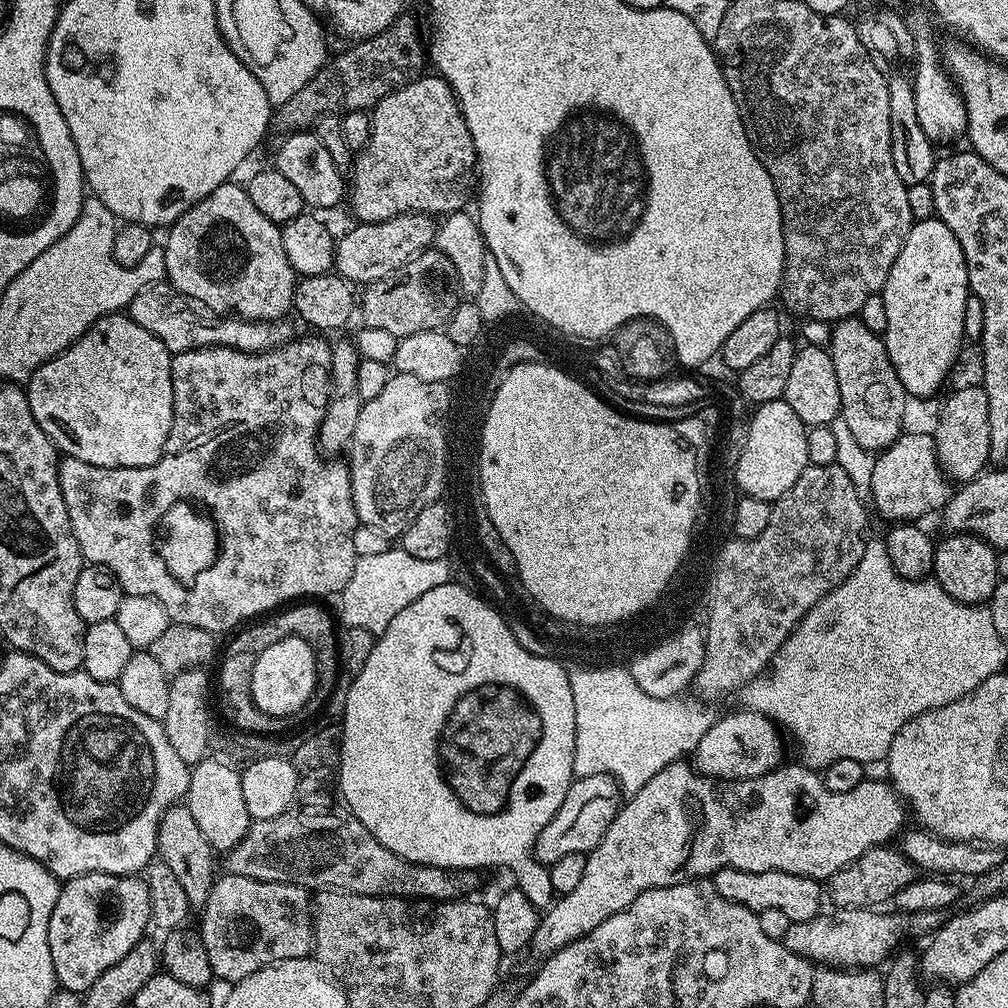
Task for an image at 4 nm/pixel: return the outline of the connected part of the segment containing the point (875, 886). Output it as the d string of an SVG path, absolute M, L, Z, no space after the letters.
M881 846L866 850L862 858L847 864L842 870L838 870L826 881L826 896L833 900L837 909L844 908L871 908L879 909L887 902L895 901L896 895L910 882L918 879L918 869L910 858L906 858L904 853L896 846Z

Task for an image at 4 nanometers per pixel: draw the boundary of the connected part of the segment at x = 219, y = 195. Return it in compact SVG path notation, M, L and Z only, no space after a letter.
M236 182L218 186L202 202L183 212L167 232L168 241L162 244L167 283L204 305L209 313L231 314L241 320L282 320L293 311L298 277L286 258L286 250L282 250L280 228L250 202L247 187L239 188Z

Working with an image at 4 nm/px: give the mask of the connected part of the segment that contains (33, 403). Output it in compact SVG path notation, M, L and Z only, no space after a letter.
M113 314L103 316L93 322L79 338L64 352L59 352L54 358L50 358L32 377L26 382L28 405L42 430L48 435L53 444L64 456L73 456L82 462L90 462L90 466L102 466L103 468L145 468L154 466L158 458L162 458L162 450L166 446L166 438L170 434L170 426L174 418L174 386L172 385L172 357L166 346L150 330L138 326L126 314Z

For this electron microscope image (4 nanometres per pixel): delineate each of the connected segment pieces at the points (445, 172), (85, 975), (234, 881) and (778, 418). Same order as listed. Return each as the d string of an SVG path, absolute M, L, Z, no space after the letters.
M421 75L408 84L403 84L398 90L379 100L376 107L371 109L368 141L355 157L356 173L352 180L350 176L350 200L352 196L352 208L356 211L355 219L359 223L382 222L386 218L394 218L407 212L449 214L467 209L468 199L471 196L473 199L474 185L478 180L474 138L470 138L466 118L452 88L443 76L428 75Z
M91 872L76 876L67 881L61 887L58 894L58 902L54 902L54 914L50 914L50 930L48 941L50 942L50 958L54 962L54 974L57 985L63 991L77 994L87 993L98 978L114 962L126 958L135 944L145 939L147 928L150 928L150 890L147 879L135 876L115 876L114 874L102 874Z
M224 874L213 883L210 898L206 898L206 906L199 916L198 931L217 981L235 982L254 974L254 970L262 970L262 966L270 966L286 958L308 958L314 952L310 892L298 884L262 882L245 876Z
M782 398L755 405L748 421L748 437L739 449L735 475L737 489L745 496L769 502L782 498L782 494L786 494L786 490L798 482L802 470L809 466L806 454L807 433L808 428L802 418L798 418L798 414L794 414L794 410L790 410Z

